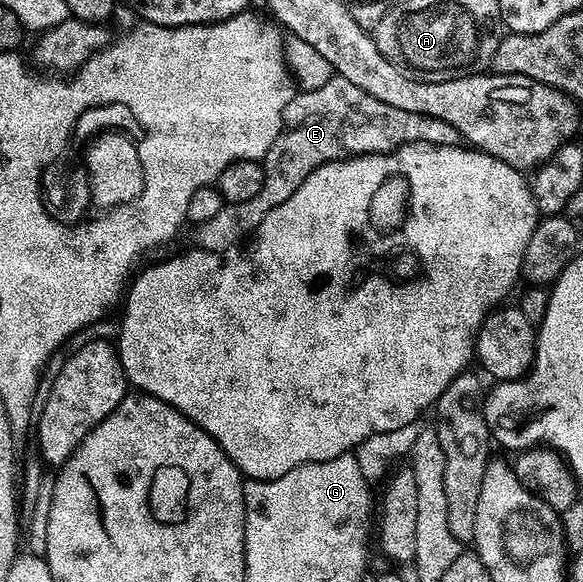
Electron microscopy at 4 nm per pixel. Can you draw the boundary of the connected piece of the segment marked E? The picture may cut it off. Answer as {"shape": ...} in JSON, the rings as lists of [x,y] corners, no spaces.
{"shape":[[[338,77],[331,78],[321,89],[300,90],[289,101],[283,122],[284,129],[277,141],[273,141],[265,160],[265,185],[261,185],[261,193],[256,193],[250,201],[224,203],[220,211],[207,215],[195,231],[196,248],[216,253],[238,248],[244,240],[254,235],[261,221],[265,221],[265,213],[277,209],[281,201],[289,201],[289,197],[301,189],[305,177],[309,177],[309,173],[313,173],[313,169],[322,163],[350,159],[352,155],[390,151],[401,143],[414,140],[420,132],[429,143],[453,145],[461,139],[453,125],[445,125],[445,121],[437,121],[428,115],[393,109],[393,105],[377,101],[372,95],[357,89],[357,85]]]}

